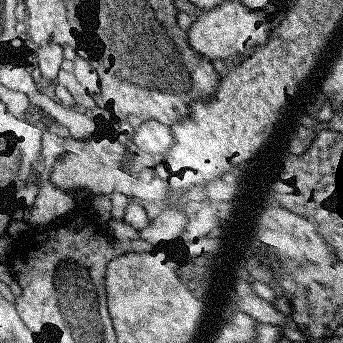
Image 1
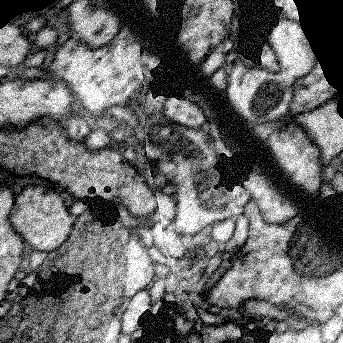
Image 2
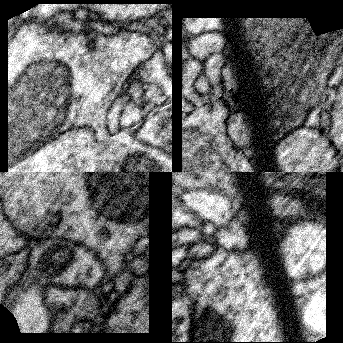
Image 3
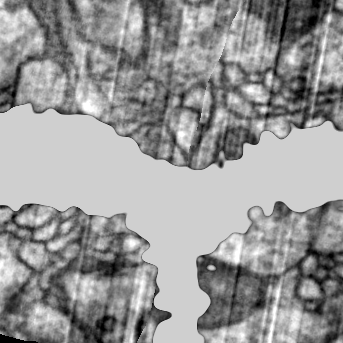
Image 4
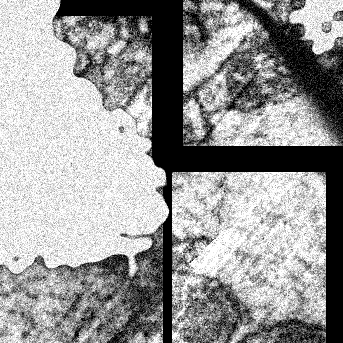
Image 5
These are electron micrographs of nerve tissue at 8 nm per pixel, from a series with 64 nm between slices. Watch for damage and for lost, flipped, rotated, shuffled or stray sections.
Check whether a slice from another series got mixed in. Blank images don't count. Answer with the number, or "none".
5

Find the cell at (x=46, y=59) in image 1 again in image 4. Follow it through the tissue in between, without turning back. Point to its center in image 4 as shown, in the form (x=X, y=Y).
(x=34, y=253)

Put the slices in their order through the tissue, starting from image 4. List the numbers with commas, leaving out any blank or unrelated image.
4, 3, 2, 1

